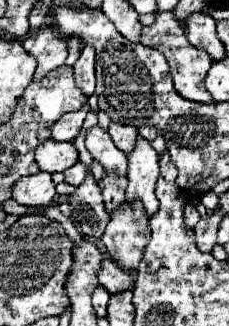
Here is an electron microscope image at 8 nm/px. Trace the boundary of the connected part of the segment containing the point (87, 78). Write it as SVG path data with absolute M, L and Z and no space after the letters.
M86 44L82 48L82 54L78 58L78 62L74 64L74 78L76 78L76 86L90 96L94 92L94 84L96 84L96 76L94 76L94 48L90 44Z

